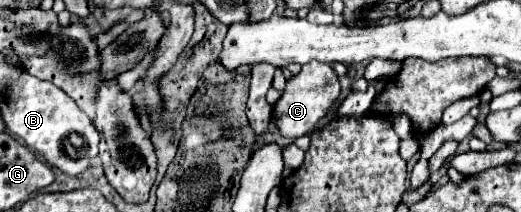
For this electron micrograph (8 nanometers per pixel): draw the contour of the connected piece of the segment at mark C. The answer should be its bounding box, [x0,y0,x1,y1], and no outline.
[272,63,340,139]

